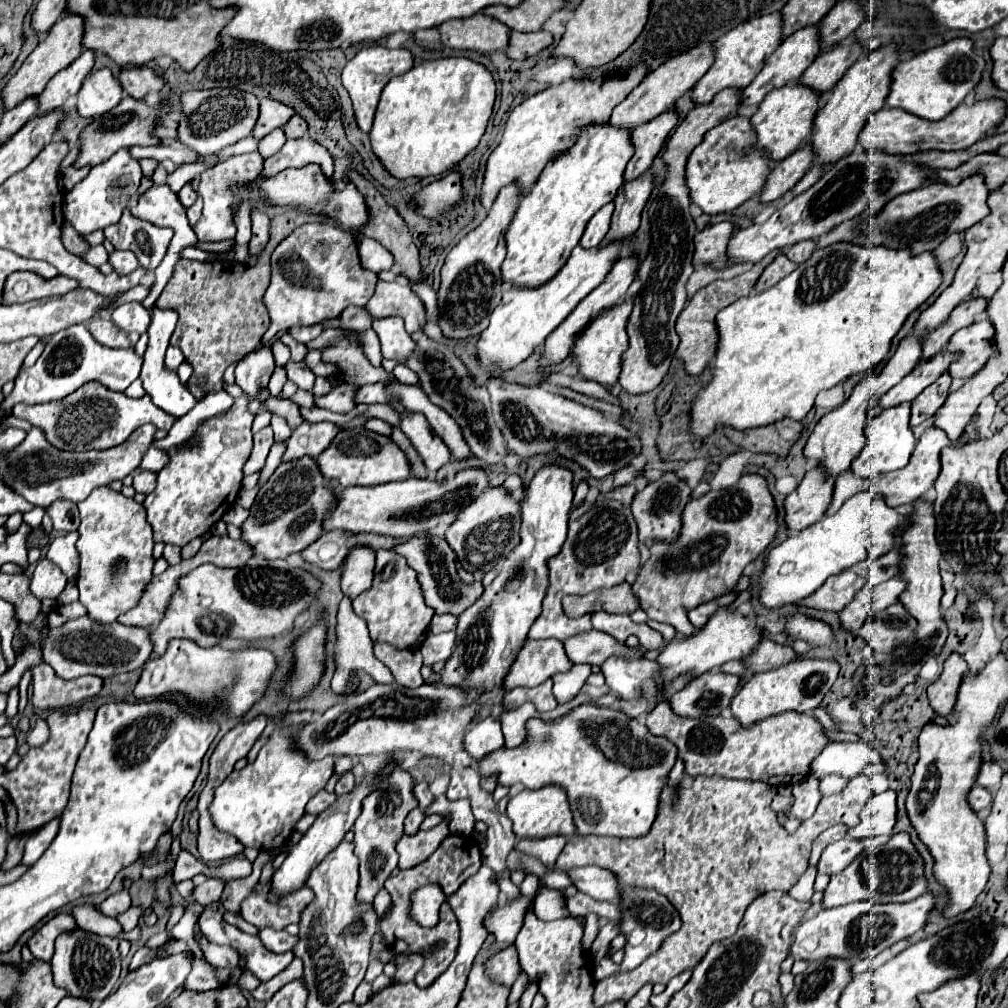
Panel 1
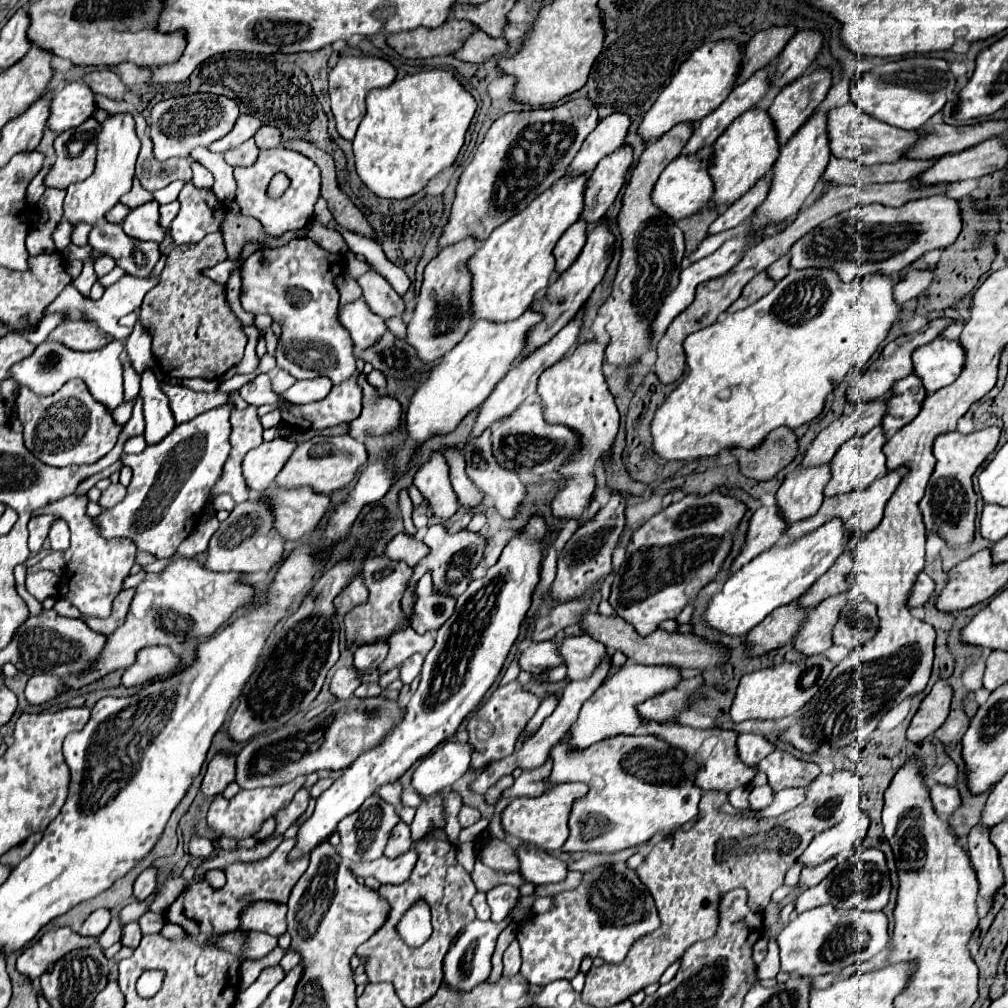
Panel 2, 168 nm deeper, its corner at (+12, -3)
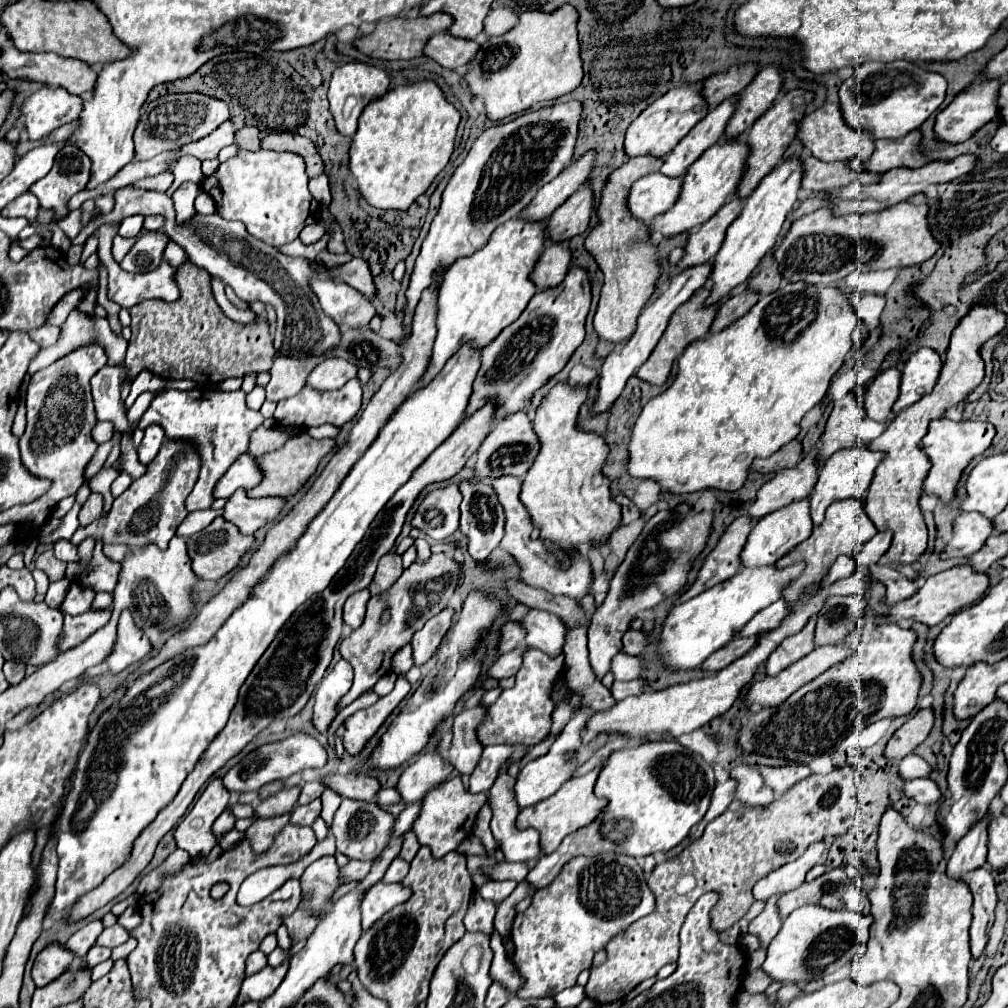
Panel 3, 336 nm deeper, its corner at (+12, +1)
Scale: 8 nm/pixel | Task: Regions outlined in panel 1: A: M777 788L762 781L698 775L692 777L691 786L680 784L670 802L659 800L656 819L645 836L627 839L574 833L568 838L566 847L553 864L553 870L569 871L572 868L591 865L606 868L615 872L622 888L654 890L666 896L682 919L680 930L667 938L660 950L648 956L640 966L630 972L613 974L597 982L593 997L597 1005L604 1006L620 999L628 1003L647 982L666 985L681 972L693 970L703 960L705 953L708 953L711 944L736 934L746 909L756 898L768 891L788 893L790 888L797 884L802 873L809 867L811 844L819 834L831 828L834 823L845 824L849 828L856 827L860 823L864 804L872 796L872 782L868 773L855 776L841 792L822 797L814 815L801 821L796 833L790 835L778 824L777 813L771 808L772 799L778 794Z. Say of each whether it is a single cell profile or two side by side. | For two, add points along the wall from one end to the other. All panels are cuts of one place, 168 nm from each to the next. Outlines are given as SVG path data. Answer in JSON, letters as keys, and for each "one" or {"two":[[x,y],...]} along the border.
{"A":"one"}

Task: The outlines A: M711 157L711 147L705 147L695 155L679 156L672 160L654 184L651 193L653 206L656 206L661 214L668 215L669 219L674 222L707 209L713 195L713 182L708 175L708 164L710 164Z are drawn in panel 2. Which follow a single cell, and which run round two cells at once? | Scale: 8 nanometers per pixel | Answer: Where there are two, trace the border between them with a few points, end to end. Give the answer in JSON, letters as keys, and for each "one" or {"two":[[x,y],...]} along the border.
{"A":"one"}

